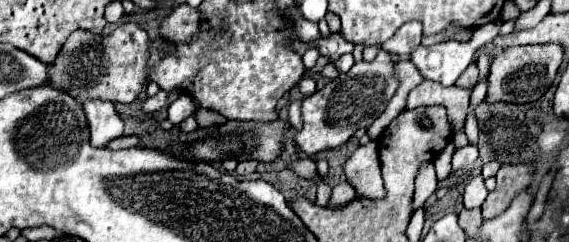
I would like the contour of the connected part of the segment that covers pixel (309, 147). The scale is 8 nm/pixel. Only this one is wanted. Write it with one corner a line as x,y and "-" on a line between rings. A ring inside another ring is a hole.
382,51
382,55
376,55
372,63
360,61
354,63
352,71
346,75
338,75
336,79
328,81
322,89
318,89
314,95
306,97
302,101
302,129
294,131
294,143
300,147
300,151
308,157
324,151
344,145
360,127
368,129
372,121
376,119
376,113
380,115
386,109
386,103
394,95
398,81
392,75
392,57
390,53
-
362,77
364,77
364,97
362,97

